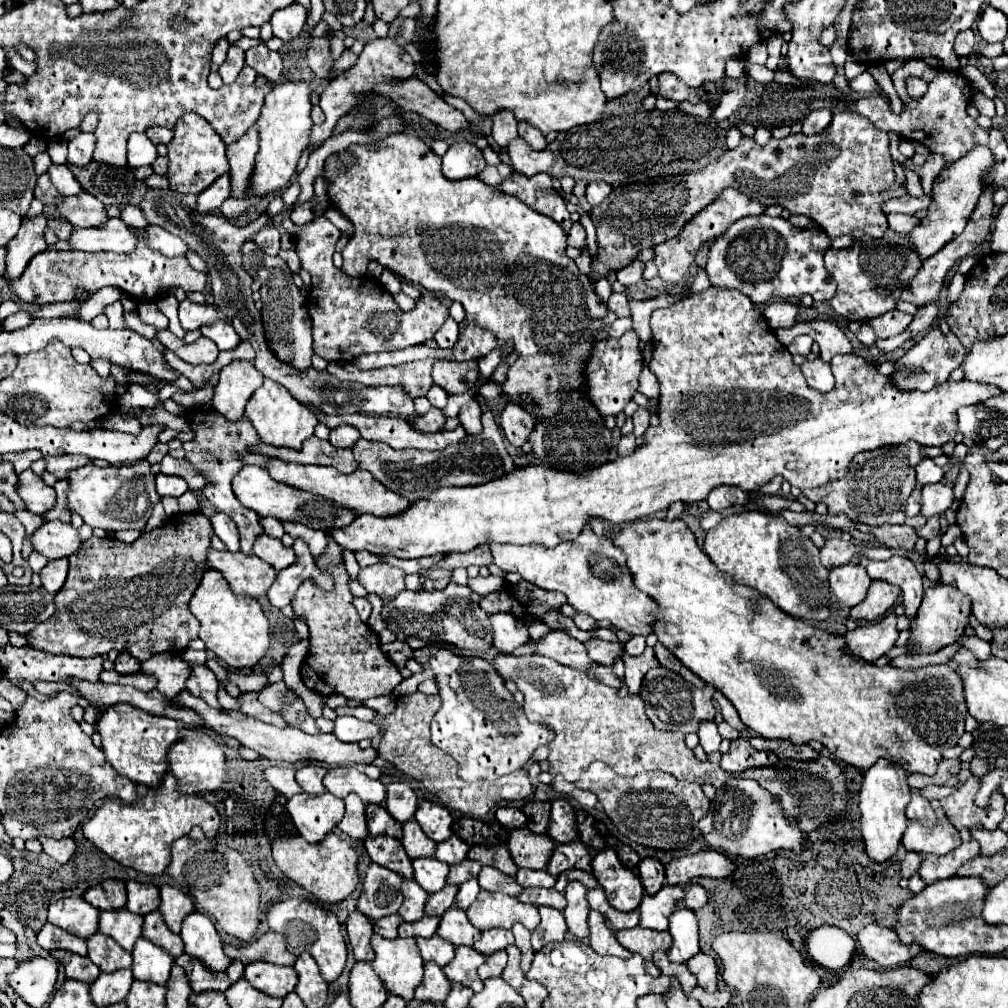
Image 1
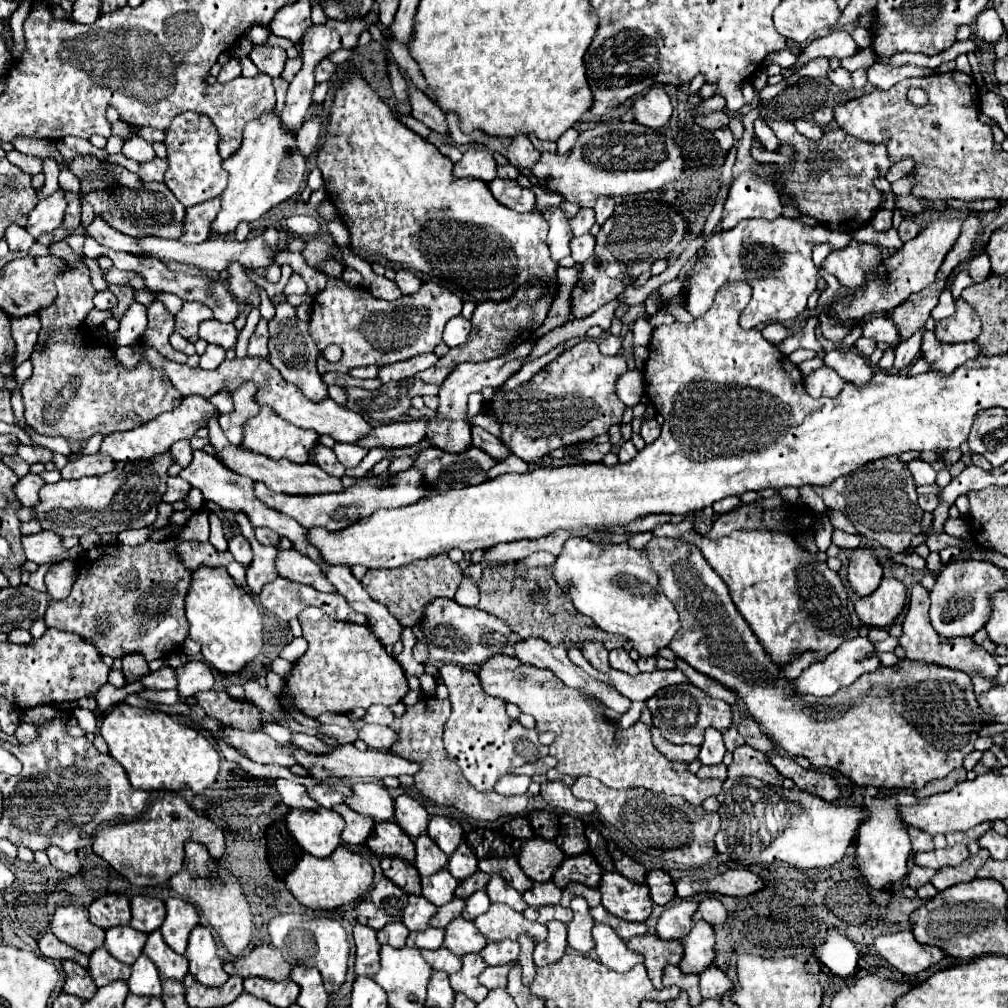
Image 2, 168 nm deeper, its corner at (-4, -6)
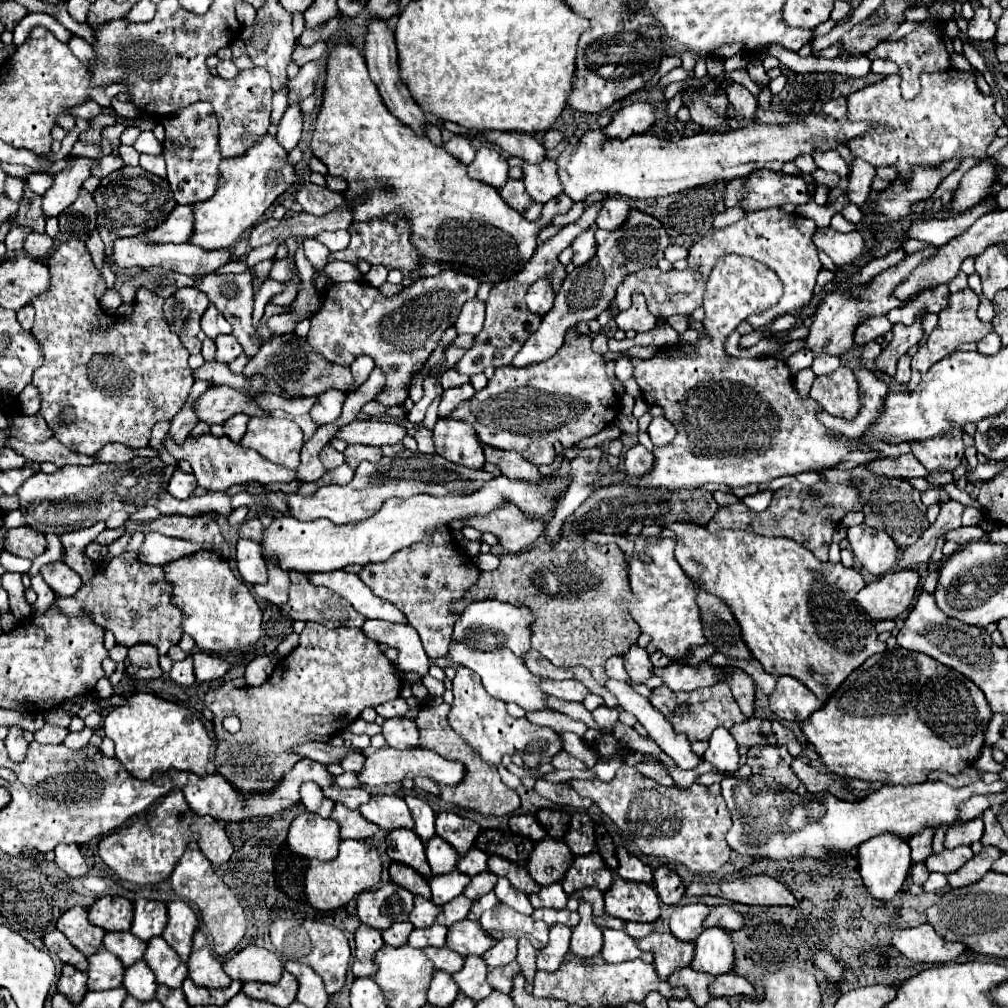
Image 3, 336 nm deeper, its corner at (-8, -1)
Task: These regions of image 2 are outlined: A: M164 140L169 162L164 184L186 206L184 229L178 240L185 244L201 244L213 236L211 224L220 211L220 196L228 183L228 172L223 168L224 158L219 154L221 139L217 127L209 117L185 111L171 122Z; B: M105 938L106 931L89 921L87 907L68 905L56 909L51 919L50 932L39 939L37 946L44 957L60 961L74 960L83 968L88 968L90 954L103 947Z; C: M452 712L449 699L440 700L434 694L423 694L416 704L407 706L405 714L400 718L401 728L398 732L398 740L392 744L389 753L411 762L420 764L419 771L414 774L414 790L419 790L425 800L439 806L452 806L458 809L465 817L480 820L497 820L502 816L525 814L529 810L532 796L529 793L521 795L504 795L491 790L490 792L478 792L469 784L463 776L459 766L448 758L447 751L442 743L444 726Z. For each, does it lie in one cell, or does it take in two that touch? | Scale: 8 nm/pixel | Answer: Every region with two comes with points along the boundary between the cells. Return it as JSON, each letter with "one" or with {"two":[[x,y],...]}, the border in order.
{"A":{"two":[[219,197],[195,203],[186,208]]},"B":{"two":[[50,932],[72,947],[89,955]]},"C":"one"}

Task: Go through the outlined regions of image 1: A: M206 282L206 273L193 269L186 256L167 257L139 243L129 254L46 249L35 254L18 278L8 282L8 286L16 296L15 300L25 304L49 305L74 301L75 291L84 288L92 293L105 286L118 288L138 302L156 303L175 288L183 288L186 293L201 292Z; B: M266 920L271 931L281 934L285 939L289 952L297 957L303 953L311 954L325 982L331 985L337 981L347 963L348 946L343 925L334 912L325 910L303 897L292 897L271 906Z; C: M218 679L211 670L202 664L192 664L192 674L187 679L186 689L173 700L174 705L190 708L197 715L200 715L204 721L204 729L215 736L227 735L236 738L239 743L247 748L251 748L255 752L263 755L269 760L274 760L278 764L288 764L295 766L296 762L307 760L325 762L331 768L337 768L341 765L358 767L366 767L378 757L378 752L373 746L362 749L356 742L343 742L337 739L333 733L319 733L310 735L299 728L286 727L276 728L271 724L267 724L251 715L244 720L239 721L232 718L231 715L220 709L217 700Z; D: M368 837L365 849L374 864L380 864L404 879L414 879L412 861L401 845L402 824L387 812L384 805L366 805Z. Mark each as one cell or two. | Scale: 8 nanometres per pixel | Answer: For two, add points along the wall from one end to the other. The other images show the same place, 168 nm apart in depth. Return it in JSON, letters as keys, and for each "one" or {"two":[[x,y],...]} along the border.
{"A":"one","B":"one","C":{"two":[[186,689],[193,695],[201,697],[209,705],[219,709]]},"D":{"two":[[368,837],[385,834],[395,837],[400,841]]}}

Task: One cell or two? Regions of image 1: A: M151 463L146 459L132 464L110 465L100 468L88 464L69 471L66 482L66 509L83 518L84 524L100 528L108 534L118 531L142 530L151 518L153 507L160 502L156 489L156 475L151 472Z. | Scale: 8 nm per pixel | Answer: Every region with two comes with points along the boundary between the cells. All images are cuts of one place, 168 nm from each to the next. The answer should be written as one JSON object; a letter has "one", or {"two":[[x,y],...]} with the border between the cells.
{"A":"one"}

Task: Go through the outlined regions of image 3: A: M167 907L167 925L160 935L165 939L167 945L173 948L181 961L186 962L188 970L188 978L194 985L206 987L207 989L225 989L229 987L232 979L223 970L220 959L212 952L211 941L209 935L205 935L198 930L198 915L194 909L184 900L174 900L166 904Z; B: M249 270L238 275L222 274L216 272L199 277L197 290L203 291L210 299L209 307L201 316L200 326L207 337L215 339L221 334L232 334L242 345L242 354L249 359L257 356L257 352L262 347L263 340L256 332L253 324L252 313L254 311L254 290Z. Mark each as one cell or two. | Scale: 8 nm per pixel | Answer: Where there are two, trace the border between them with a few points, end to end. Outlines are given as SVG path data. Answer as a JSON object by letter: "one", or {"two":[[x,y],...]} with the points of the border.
{"A":{"two":[[197,929],[193,934],[191,950],[186,962]]},"B":{"two":[[210,302],[229,323],[232,333]]}}

